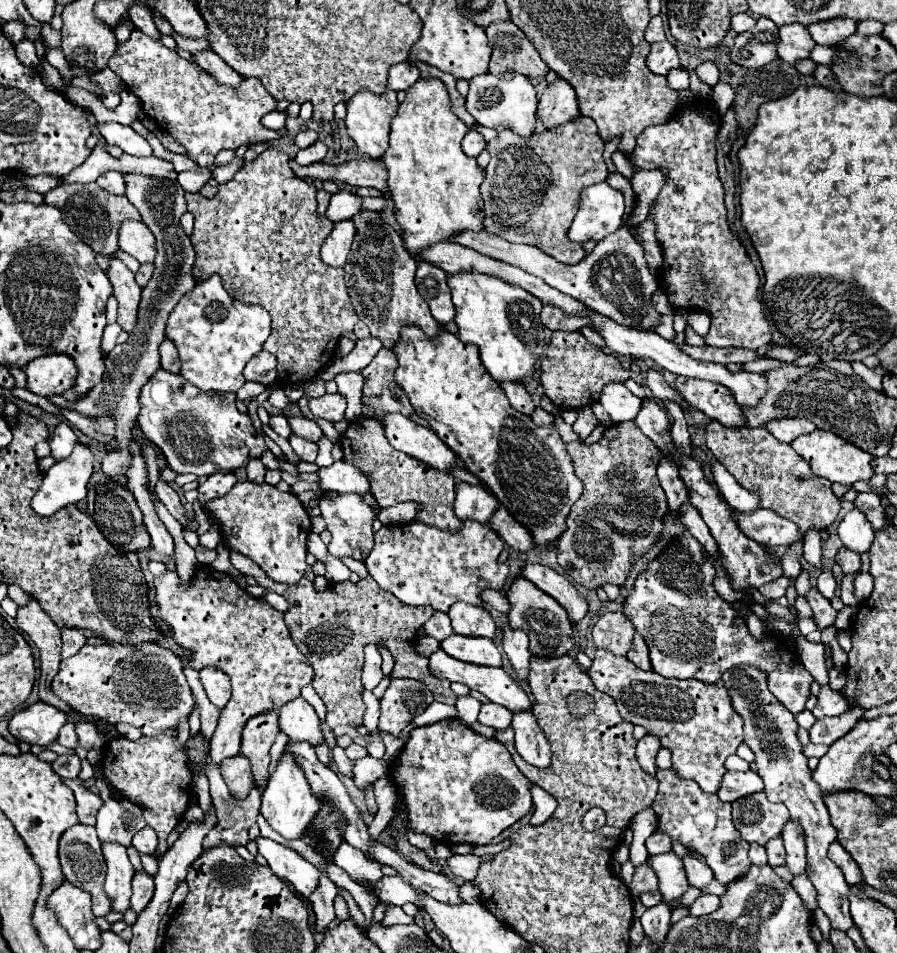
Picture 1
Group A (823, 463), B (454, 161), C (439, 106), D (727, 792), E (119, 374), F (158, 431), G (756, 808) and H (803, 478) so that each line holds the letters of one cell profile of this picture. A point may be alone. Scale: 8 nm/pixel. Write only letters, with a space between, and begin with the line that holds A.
A
B C
D
E
F
G
H

